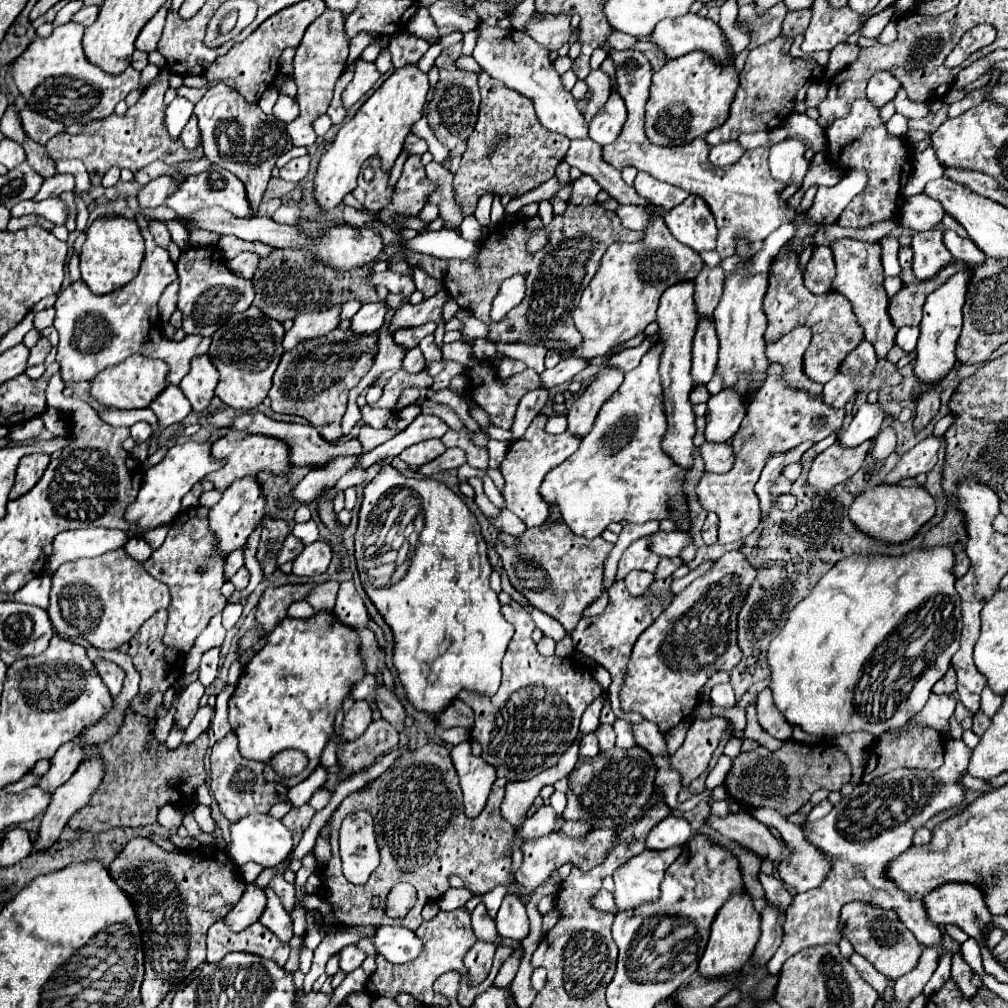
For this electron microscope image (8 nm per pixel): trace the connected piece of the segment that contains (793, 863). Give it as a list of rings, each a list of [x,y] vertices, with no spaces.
[[[757,809],[753,811],[753,817],[759,819],[765,825],[773,825],[783,835],[785,843],[791,847],[791,857],[779,863],[779,877],[793,887],[797,893],[809,891],[827,877],[827,871],[831,871],[831,863],[803,839],[803,831],[799,825],[789,823],[783,815],[771,809]]]

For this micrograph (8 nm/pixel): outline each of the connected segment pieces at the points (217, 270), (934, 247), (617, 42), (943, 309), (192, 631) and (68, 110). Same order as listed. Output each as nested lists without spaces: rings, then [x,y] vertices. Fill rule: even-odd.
[[[217,245],[189,247],[177,261],[179,275],[179,301],[177,307],[183,311],[183,331],[197,335],[213,335],[233,313],[241,313],[251,307],[255,299],[253,279],[235,275]]]
[[[939,229],[915,233],[911,247],[913,247],[913,273],[921,281],[935,277],[945,265],[953,261],[949,249],[943,243],[943,231]]]
[[[613,31],[613,33],[611,33],[611,37],[607,39],[607,43],[609,43],[611,47],[615,47],[615,49],[631,49],[631,47],[637,43],[637,39],[635,39],[633,35]]]
[[[969,265],[959,269],[951,279],[945,281],[937,291],[933,291],[927,297],[927,303],[923,305],[923,321],[921,321],[921,335],[917,343],[917,359],[915,359],[915,373],[921,383],[931,385],[943,379],[955,365],[955,341],[961,333],[961,309],[965,305],[965,295],[967,295],[967,283],[971,277]]]
[[[197,505],[181,511],[173,521],[165,543],[151,553],[151,559],[147,559],[147,563],[143,563],[147,573],[167,583],[171,589],[171,607],[167,609],[169,623],[163,643],[183,655],[189,653],[199,633],[209,625],[211,617],[221,613],[227,603],[221,593],[221,587],[225,583],[225,559],[219,559],[219,555],[215,555],[215,543],[207,539],[207,509],[209,507]]]
[[[73,21],[59,25],[49,37],[37,37],[13,65],[15,85],[29,107],[49,119],[61,121],[67,127],[73,123],[89,123],[93,119],[109,117],[115,105],[123,101],[129,91],[146,88],[141,83],[141,73],[131,65],[119,75],[107,75],[103,69],[95,67],[81,47],[83,31],[85,27],[79,27]]]

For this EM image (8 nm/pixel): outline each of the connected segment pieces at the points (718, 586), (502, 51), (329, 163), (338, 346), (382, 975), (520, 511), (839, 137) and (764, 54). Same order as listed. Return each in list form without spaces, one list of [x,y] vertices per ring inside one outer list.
[[[741,551],[725,553],[715,565],[681,593],[675,595],[673,603],[647,627],[637,639],[621,689],[621,707],[625,711],[639,711],[647,721],[655,723],[663,733],[673,729],[677,723],[691,717],[699,703],[699,691],[715,671],[731,671],[741,661],[741,649],[737,645],[737,615],[743,607],[743,599],[751,583],[755,581],[755,567],[743,559]]]
[[[483,21],[477,23],[477,45],[475,45],[475,61],[481,65],[483,71],[491,73],[495,79],[503,81],[507,87],[519,91],[525,97],[531,97],[535,103],[537,117],[543,127],[549,131],[561,133],[569,139],[587,139],[587,123],[581,115],[581,111],[575,105],[575,99],[571,91],[567,91],[557,71],[553,69],[553,63],[549,59],[549,51],[545,47],[539,47],[527,33],[523,31],[505,31],[501,27],[491,27]]]
[[[417,65],[395,69],[389,79],[339,129],[335,141],[321,157],[315,175],[315,199],[323,209],[333,209],[337,203],[343,201],[347,193],[355,189],[361,165],[371,155],[379,155],[383,161],[383,169],[391,171],[395,159],[403,149],[403,141],[411,131],[411,125],[423,117],[427,91],[429,79]]]
[[[333,329],[331,333],[285,353],[273,375],[273,387],[269,391],[271,409],[275,413],[301,415],[311,425],[341,425],[347,409],[347,395],[369,371],[373,355],[377,353],[375,343],[377,333],[357,335],[349,329]]]
[[[459,907],[455,911],[439,911],[431,921],[423,921],[421,927],[417,929],[417,935],[423,939],[423,953],[403,965],[393,965],[387,963],[381,955],[377,955],[377,971],[371,975],[369,983],[367,983],[367,991],[373,997],[397,997],[397,993],[411,993],[417,1001],[421,1001],[423,1005],[448,1006],[449,999],[445,999],[443,995],[437,995],[433,991],[433,981],[449,971],[449,969],[457,969],[463,973],[463,957],[465,953],[475,945],[475,933],[471,929],[471,913],[465,907]]]
[[[539,413],[527,433],[509,445],[507,457],[501,463],[501,473],[505,477],[505,489],[503,489],[503,497],[507,501],[507,509],[513,511],[517,517],[521,517],[527,527],[539,527],[539,523],[545,523],[549,519],[549,505],[543,499],[543,495],[539,493],[539,487],[545,479],[545,475],[557,467],[559,463],[563,463],[571,453],[577,451],[581,437],[579,435],[571,435],[569,431],[561,433],[561,435],[551,435],[545,431],[545,423],[549,421],[549,415]]]
[[[865,99],[855,101],[849,117],[837,119],[833,125],[829,125],[825,129],[825,135],[827,135],[825,153],[829,163],[843,169],[845,173],[865,171],[869,177],[867,187],[845,207],[845,211],[839,215],[837,225],[865,229],[873,223],[893,219],[905,201],[903,187],[909,177],[909,157],[913,157],[909,143],[901,137],[891,135],[879,115],[879,109]]]
[[[779,35],[771,43],[765,43],[763,47],[755,47],[749,51],[745,67],[739,75],[739,91],[735,95],[735,101],[731,105],[729,119],[713,129],[705,141],[713,147],[725,141],[735,141],[741,133],[757,133],[757,131],[771,131],[773,127],[781,125],[789,115],[797,101],[805,99],[805,93],[809,85],[821,81],[823,67],[817,65],[811,57],[797,59],[791,57],[787,51],[783,51],[783,45],[787,39]]]

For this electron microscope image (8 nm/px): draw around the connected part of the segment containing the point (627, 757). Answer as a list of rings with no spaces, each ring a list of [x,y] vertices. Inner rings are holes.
[[[635,745],[631,749],[619,749],[613,747],[607,753],[599,753],[591,759],[579,757],[573,773],[569,773],[569,791],[567,791],[567,807],[561,815],[563,821],[585,821],[591,829],[595,827],[621,827],[623,823],[629,823],[639,815],[639,809],[643,809],[643,803],[651,799],[651,791],[655,789],[653,781],[657,775],[657,765],[649,751],[643,751],[643,747]]]

